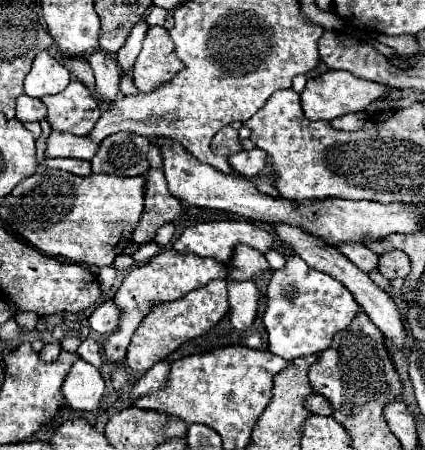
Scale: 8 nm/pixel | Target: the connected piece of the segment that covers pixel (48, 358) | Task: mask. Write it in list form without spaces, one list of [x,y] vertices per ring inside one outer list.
[[[47,343],[43,347],[43,351],[39,353],[39,357],[41,357],[41,361],[51,363],[51,361],[55,361],[59,357],[59,351],[61,351],[61,345],[59,343]]]

